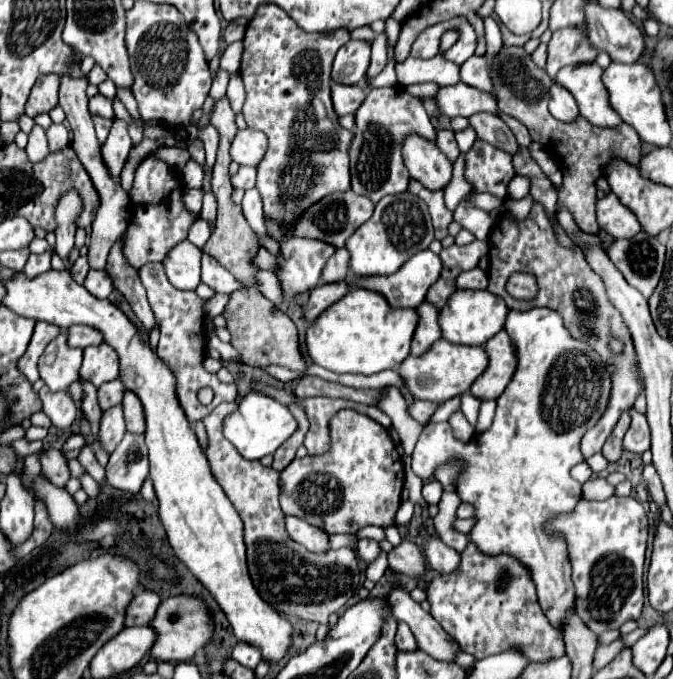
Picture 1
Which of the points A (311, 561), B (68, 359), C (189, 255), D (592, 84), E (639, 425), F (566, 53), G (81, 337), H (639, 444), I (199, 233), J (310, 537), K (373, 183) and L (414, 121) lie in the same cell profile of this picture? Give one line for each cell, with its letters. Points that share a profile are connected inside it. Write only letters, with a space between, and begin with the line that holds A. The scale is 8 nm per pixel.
A
B
C
D
E H
F
G
I
J
K L

